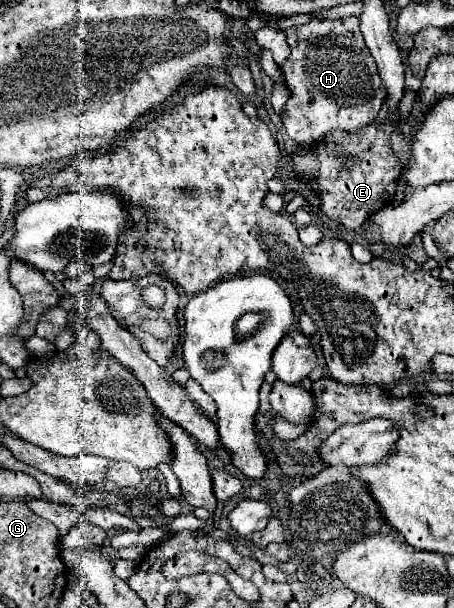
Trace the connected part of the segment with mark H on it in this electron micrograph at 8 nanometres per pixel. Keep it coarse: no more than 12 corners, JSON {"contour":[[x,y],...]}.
{"contour":[[358,16],[286,28],[298,146],[378,116]]}

